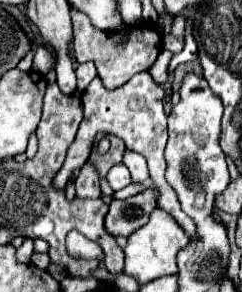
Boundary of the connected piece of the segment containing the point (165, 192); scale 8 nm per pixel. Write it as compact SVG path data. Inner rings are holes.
M148 71L136 74L125 84L119 86L115 90L107 90L103 86L103 82L99 82L99 76L87 86L87 90L83 92L83 108L85 108L85 118L79 126L79 132L75 136L75 142L71 144L69 152L67 152L67 160L61 166L61 170L55 174L53 178L53 186L59 190L67 184L67 180L71 178L73 170L79 170L87 156L89 156L89 148L93 146L95 134L97 132L105 132L105 134L113 134L119 136L125 142L125 148L131 152L137 152L141 156L145 156L147 164L149 164L149 174L153 180L153 186L157 190L157 206L163 208L165 212L169 212L179 226L187 232L187 234L195 234L195 224L193 220L181 210L179 200L175 196L175 190L165 182L165 158L163 158L163 150L167 144L167 116L163 110L163 88L153 80Z

